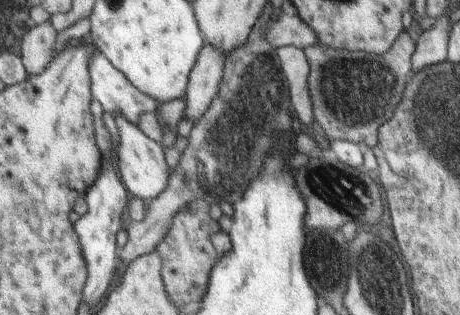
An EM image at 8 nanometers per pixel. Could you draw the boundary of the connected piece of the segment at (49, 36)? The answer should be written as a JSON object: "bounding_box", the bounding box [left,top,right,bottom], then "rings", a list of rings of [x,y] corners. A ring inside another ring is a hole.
{"bounding_box":[23,17,56,75],"rings":[[[50,17],[46,22],[36,25],[34,32],[28,32],[24,38],[23,61],[30,75],[44,72],[54,58],[56,48],[56,28]]]}

